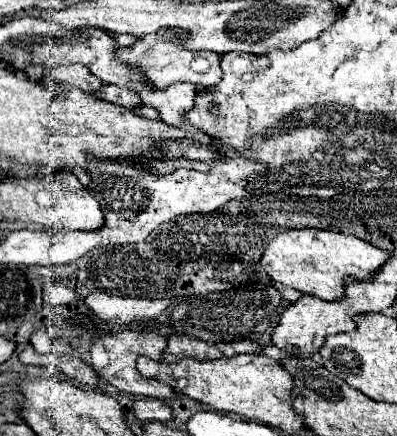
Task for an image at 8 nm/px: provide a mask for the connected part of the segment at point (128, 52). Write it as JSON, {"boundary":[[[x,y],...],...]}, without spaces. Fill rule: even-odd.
{"boundary":[[[163,29],[155,35],[147,35],[143,39],[139,39],[131,47],[119,49],[117,55],[119,55],[119,59],[127,59],[129,63],[137,63],[141,67],[143,75],[147,75],[147,79],[151,79],[151,83],[155,83],[155,87],[167,87],[167,85],[179,83],[179,81],[189,81],[189,83],[205,85],[205,87],[217,85],[221,81],[221,69],[219,69],[221,57],[217,53],[211,53],[211,51],[187,49],[181,43],[187,39],[191,39],[191,35],[187,31]],[[163,35],[169,35],[169,39],[163,39]]]}

